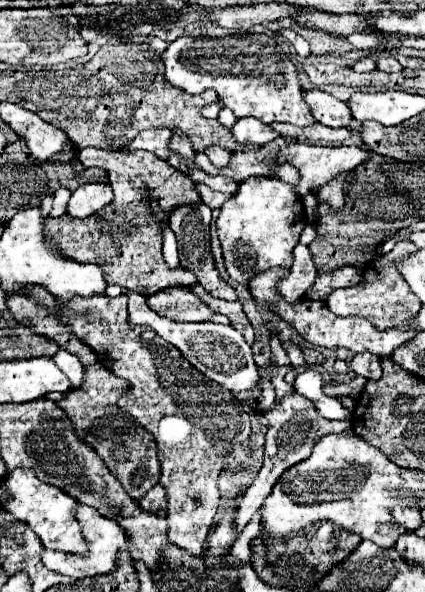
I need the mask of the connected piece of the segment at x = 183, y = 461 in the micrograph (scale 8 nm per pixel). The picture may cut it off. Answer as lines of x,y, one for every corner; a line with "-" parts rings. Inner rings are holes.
40,285
24,287
20,291
40,307
54,311
80,341
96,351
102,365
108,365
118,377
130,381
132,389
120,399
118,407
126,409
156,437
162,463
160,483
164,485
168,499
168,539
190,555
200,557
204,553
204,539
208,537
220,505
218,477
226,457
236,443
244,443
250,437
250,417
240,407
240,401
232,391
220,387
192,367
184,355
154,329
148,325
132,325
128,321
126,295
74,295
62,303

